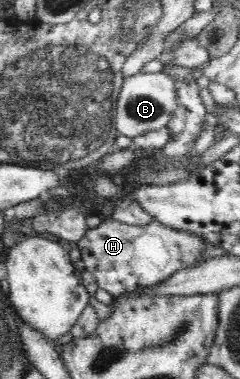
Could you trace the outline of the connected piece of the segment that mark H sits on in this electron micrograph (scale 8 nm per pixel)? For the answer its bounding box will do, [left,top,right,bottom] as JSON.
[77,217,206,297]

